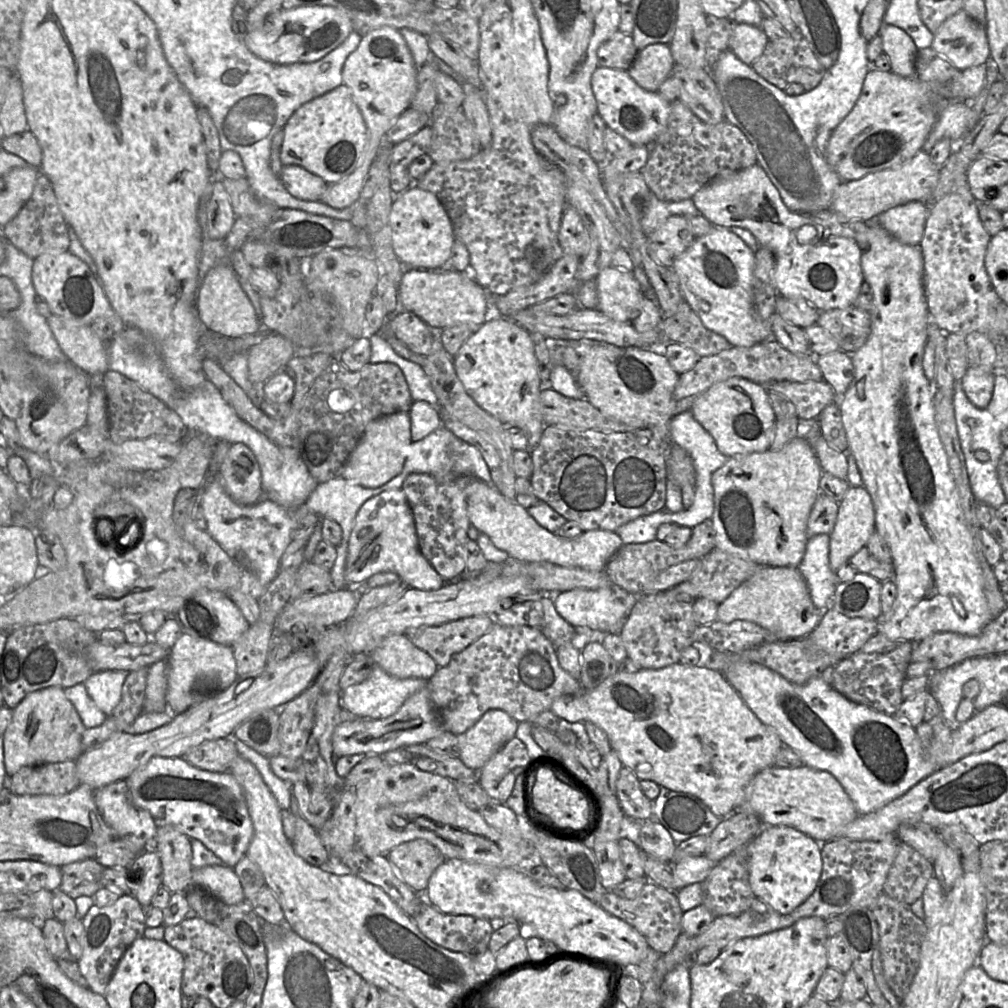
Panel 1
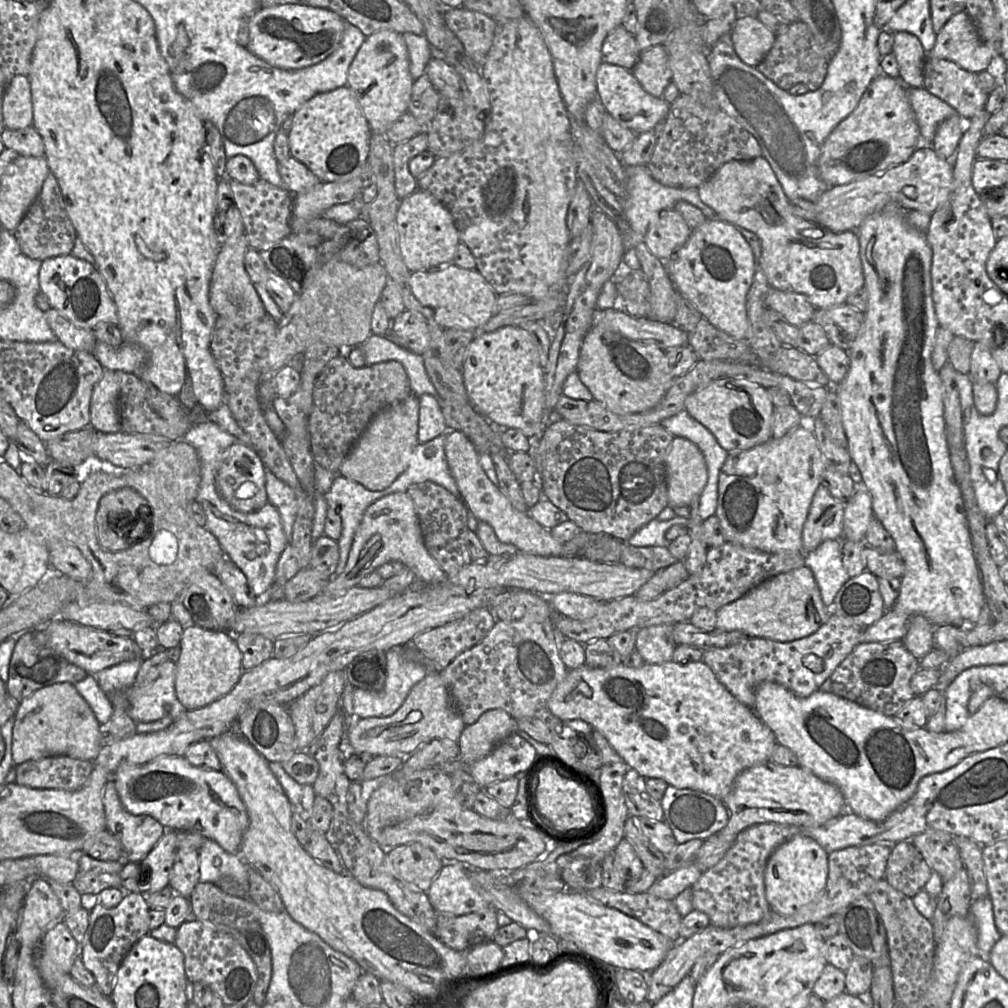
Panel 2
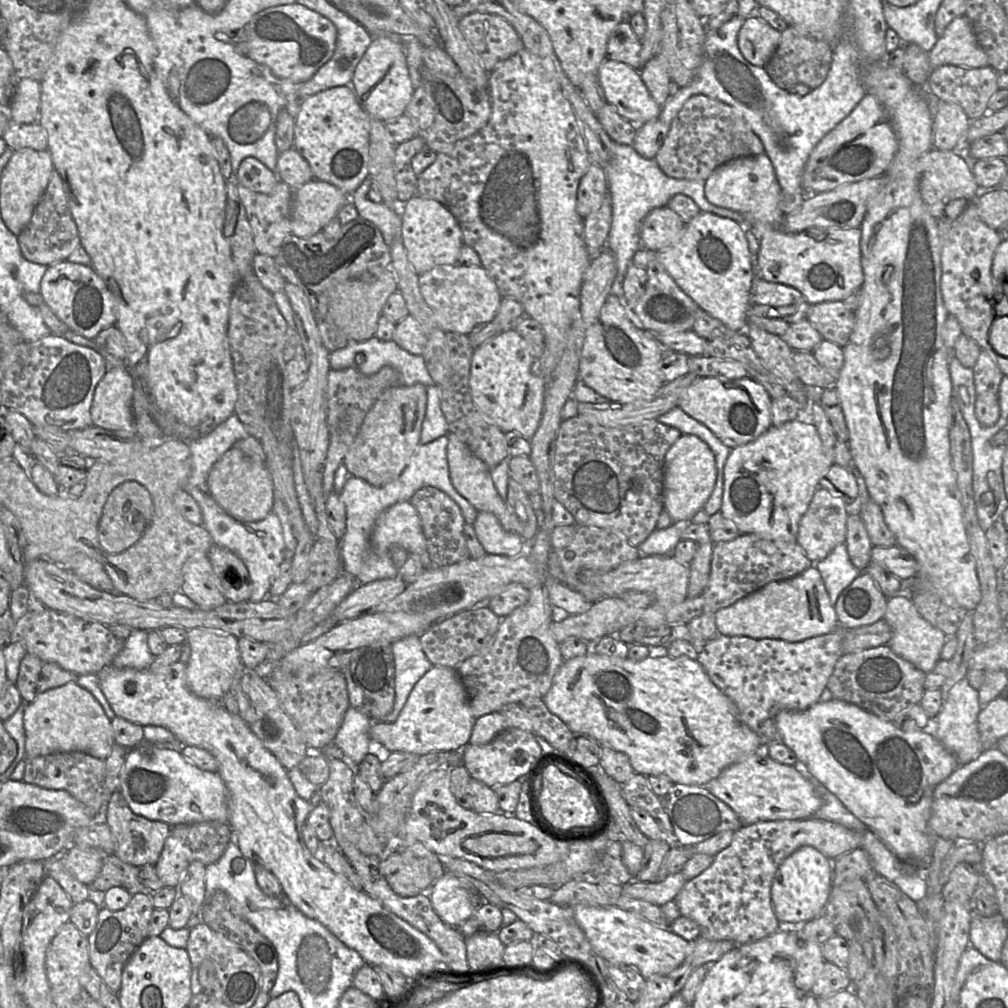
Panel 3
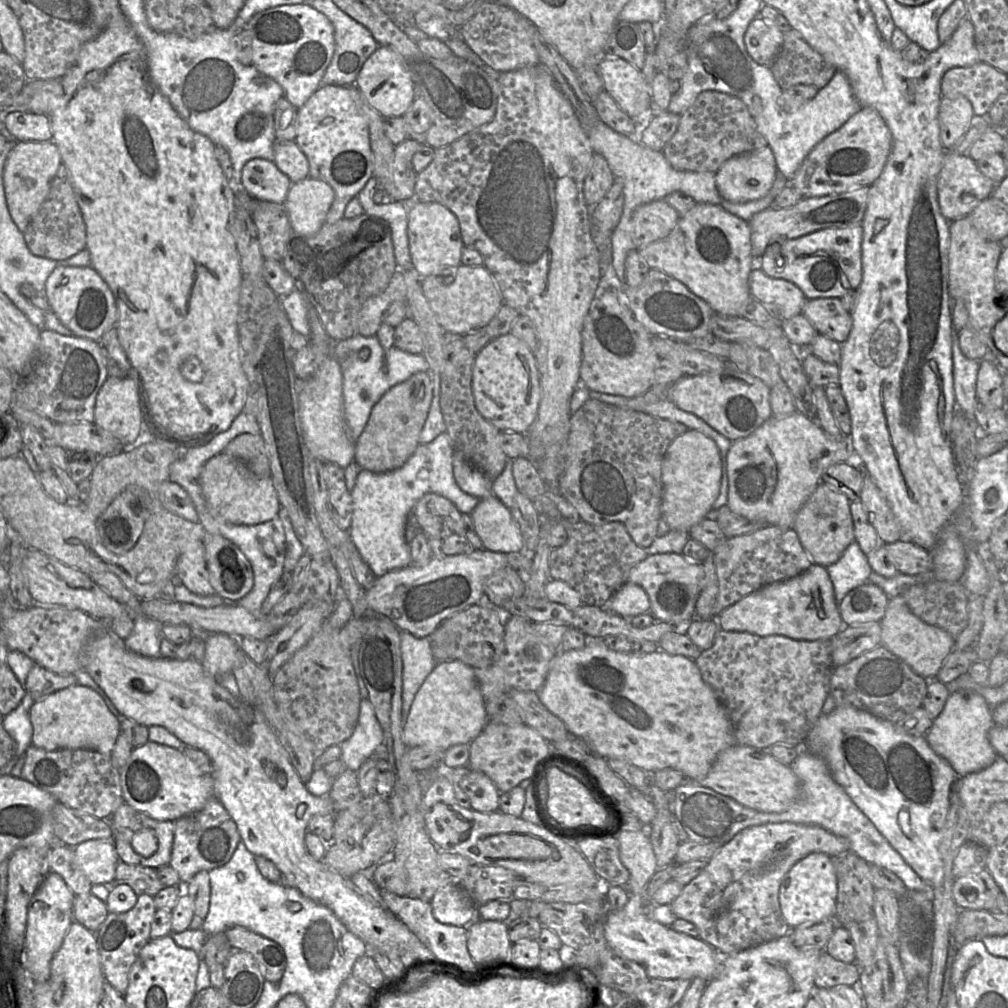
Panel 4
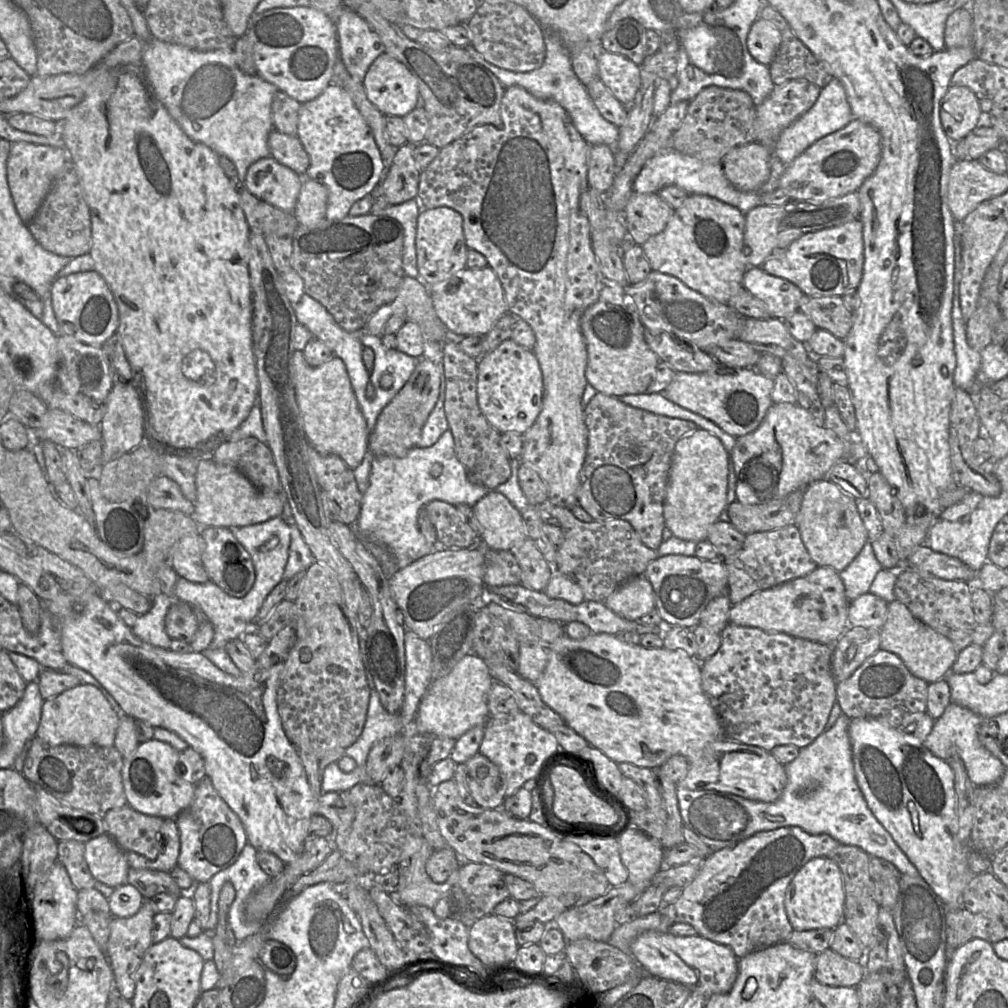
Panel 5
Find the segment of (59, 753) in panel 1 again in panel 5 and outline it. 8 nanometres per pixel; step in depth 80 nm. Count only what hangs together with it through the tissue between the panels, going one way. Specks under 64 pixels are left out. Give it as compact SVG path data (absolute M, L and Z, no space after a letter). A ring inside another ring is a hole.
M81 683L44 701L36 737L52 746L111 747L114 746L119 724L118 714L103 693L93 685Z

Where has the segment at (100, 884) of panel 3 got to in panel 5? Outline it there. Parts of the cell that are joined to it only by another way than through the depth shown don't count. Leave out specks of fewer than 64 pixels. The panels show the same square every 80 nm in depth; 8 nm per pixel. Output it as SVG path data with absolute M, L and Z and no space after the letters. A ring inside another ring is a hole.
M129 868L127 884L134 886L143 898L152 899L159 893L180 897L181 888L168 872Z

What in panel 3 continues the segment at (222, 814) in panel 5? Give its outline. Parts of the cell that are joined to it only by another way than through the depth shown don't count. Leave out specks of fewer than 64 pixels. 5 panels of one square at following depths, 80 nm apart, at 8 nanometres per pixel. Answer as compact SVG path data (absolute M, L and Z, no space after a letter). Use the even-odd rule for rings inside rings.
M199 822L171 826L160 857L156 864L154 864L156 873L163 886L175 887L179 883L186 868L193 861L200 861L205 865L218 861L231 840L231 827L225 823Z

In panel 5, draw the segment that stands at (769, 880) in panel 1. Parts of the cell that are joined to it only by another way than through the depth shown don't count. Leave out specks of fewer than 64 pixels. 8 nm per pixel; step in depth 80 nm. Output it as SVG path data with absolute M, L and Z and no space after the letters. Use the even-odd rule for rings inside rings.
M815 857L803 865L791 880L784 898L788 919L795 930L834 929L843 921L845 892L837 864L829 857Z

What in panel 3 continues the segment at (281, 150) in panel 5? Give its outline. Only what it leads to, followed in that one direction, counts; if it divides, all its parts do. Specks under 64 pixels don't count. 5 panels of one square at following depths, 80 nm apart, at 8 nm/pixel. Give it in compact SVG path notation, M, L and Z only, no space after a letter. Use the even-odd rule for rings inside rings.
M294 147L278 153L275 172L292 190L314 179L308 162Z

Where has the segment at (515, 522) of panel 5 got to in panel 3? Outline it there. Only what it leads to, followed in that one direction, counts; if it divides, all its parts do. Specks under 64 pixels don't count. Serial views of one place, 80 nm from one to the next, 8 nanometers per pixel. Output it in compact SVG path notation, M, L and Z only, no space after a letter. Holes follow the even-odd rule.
M478 512L473 527L487 554L514 557L526 550L524 539L519 534L504 530L491 512Z

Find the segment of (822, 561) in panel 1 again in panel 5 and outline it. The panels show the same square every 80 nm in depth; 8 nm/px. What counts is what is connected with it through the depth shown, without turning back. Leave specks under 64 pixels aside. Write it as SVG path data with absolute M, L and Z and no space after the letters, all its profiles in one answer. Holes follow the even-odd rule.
M867 542L855 559L842 571L838 572L849 601L870 592L870 586L876 574L883 569L876 559L872 543Z

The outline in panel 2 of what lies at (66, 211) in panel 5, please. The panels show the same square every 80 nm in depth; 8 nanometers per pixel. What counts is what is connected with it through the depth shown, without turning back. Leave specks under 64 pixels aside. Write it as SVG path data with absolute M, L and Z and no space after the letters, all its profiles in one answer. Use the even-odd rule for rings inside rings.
M49 173L45 178L39 195L29 207L13 235L21 252L32 259L43 261L71 253L77 234L65 210L61 190L53 174Z

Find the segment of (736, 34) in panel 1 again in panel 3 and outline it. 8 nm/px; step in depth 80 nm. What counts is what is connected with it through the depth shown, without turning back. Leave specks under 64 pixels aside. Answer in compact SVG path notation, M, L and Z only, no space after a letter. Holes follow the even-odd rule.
M754 14L743 23L737 36L739 50L752 65L765 67L781 39L781 32Z

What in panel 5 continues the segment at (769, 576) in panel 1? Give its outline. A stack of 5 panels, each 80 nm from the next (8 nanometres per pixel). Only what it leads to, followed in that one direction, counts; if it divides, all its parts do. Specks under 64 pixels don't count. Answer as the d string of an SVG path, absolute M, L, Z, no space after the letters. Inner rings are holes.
M817 566L805 576L751 594L729 611L729 623L781 632L832 646L848 626L844 584L834 569Z

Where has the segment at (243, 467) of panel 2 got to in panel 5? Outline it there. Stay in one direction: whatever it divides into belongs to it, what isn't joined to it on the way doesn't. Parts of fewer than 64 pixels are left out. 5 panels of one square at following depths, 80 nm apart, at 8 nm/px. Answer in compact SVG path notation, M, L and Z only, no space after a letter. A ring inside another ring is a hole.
M203 459L199 462L196 473L196 501L192 517L201 528L221 527L240 528L266 522L282 516L285 498L281 493L263 492L237 468L231 465L218 464L213 459Z

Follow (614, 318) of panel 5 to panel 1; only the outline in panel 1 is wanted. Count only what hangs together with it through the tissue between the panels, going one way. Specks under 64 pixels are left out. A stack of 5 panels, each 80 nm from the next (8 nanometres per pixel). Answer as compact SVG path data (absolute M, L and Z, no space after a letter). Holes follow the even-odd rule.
M588 339L576 341L581 356L578 383L586 399L604 416L635 429L650 429L669 439L669 422L675 416L673 391L679 375L663 355L647 348L626 347Z

